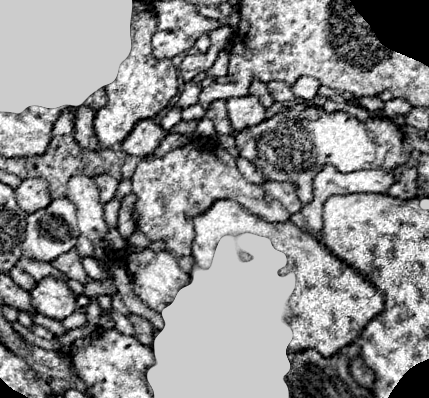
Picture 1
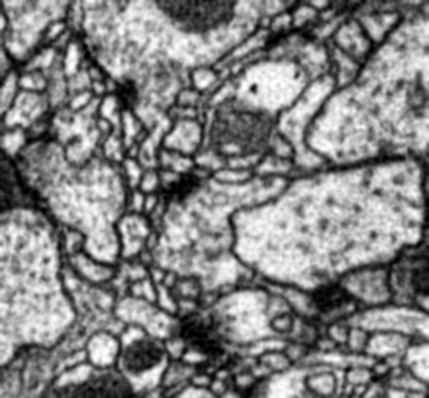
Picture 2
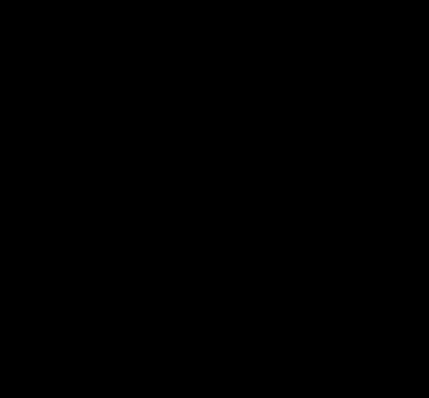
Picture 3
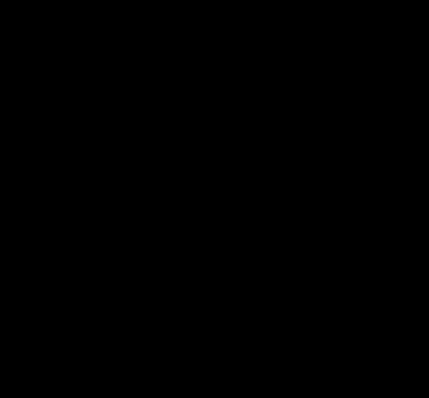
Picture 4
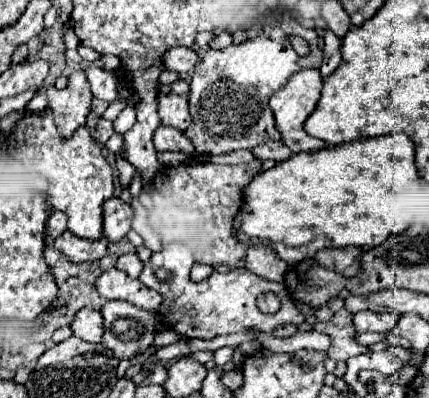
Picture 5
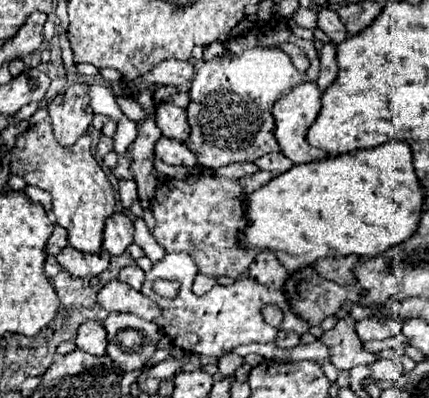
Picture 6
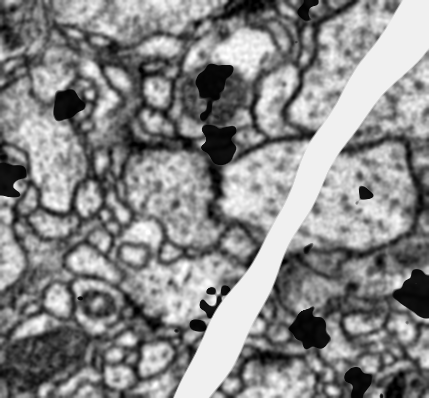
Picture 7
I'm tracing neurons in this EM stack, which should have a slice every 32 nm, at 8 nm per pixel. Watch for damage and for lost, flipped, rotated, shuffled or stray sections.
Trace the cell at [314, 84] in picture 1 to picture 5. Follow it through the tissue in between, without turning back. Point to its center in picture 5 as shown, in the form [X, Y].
[182, 60]

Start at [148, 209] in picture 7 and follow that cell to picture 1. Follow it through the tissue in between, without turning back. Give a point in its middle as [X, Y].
[171, 193]

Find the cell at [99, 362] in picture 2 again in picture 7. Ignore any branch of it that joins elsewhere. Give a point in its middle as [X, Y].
[59, 300]

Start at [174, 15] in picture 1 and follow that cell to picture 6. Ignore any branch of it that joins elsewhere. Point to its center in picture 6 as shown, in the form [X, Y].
[72, 119]

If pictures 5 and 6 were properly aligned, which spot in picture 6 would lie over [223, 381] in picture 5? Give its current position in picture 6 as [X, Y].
[228, 393]

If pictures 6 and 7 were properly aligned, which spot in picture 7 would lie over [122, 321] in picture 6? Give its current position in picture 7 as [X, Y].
[89, 286]

